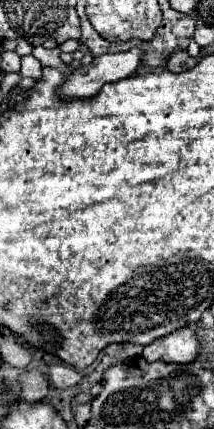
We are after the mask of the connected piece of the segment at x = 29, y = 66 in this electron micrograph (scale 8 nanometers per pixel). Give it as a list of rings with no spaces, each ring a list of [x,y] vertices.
[[[25,55],[25,57],[21,57],[21,73],[23,73],[23,77],[39,79],[41,77],[41,63],[33,55]]]

